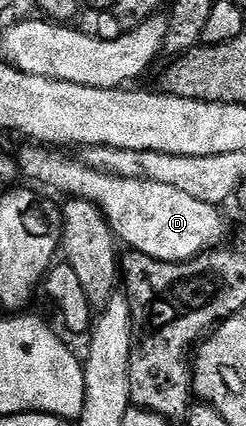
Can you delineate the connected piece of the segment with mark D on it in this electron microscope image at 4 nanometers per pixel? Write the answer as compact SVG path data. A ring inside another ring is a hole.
M30 145L16 159L21 174L25 178L27 175L30 179L39 179L44 186L59 191L62 197L93 203L114 230L117 242L122 245L127 243L130 251L138 251L150 259L159 259L165 263L186 263L223 242L223 212L219 208L204 201L196 201L196 197L188 197L188 193L172 185L109 175L86 167L77 158L65 159L54 151L57 150Z

